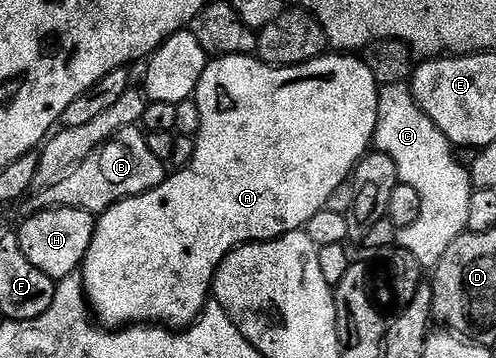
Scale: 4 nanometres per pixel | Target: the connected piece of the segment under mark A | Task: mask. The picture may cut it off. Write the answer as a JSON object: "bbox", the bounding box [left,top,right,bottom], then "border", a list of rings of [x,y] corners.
{"bbox":[80,28,380,327],"border":[[[189,28],[166,38],[162,46],[150,54],[146,65],[146,85],[144,92],[150,101],[172,103],[179,105],[181,101],[189,101],[195,96],[200,107],[200,131],[195,143],[195,157],[187,166],[171,172],[160,187],[135,197],[124,199],[110,209],[106,209],[97,218],[92,235],[92,243],[88,247],[88,255],[82,261],[80,270],[82,281],[86,285],[86,300],[92,310],[93,316],[106,327],[129,327],[143,323],[161,323],[166,327],[189,327],[197,321],[206,302],[211,300],[214,272],[218,265],[239,245],[251,241],[271,241],[282,237],[286,233],[296,233],[305,230],[318,213],[326,208],[328,199],[332,199],[332,191],[336,187],[347,184],[351,180],[354,166],[371,152],[376,131],[377,99],[380,86],[377,79],[368,71],[365,61],[358,55],[347,55],[342,51],[327,51],[322,56],[312,59],[308,63],[299,65],[265,65],[254,55],[241,57],[220,57],[211,60],[206,69],[208,55],[200,43],[196,43],[196,35],[192,35]]]}

